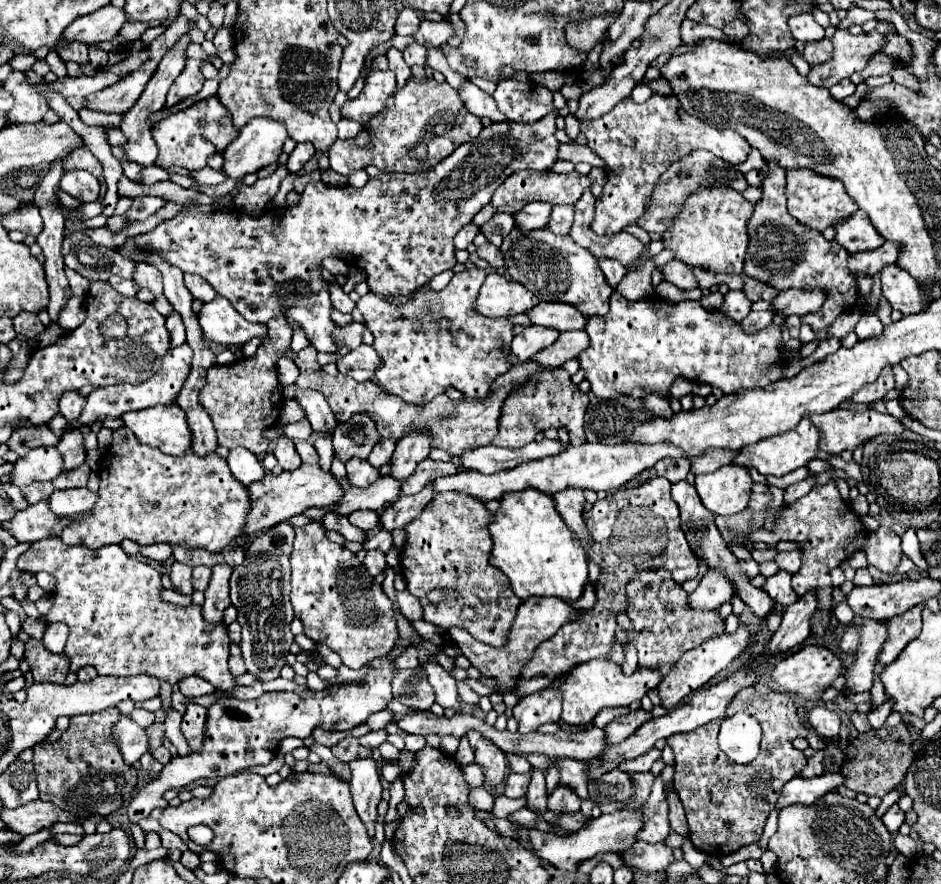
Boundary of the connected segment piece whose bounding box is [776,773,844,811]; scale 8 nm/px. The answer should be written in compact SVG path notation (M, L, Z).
M828 773L828 775L820 775L820 777L812 777L812 779L796 777L784 785L780 799L776 803L776 811L784 809L788 805L794 805L794 803L810 805L816 799L820 799L822 795L834 791L842 783L844 783L842 773Z

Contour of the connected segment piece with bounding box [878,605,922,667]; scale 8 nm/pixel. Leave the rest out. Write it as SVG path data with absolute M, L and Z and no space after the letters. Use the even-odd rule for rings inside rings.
M916 605L912 609L908 609L904 615L892 617L888 621L888 639L878 655L878 667L884 667L888 663L892 663L900 651L916 637L920 635L922 629L922 619L920 619L920 611L922 607Z

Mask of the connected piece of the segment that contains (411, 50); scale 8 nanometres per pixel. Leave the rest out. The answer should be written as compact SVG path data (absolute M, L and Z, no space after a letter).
M412 43L412 45L408 45L404 51L402 51L402 55L404 55L404 61L412 67L412 65L426 65L426 47L420 47L418 43Z

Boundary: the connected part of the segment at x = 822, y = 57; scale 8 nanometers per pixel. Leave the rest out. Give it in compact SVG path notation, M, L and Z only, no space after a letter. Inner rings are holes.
M822 39L816 43L808 43L804 49L804 59L814 67L820 63L826 63L832 57L832 41L830 39Z

